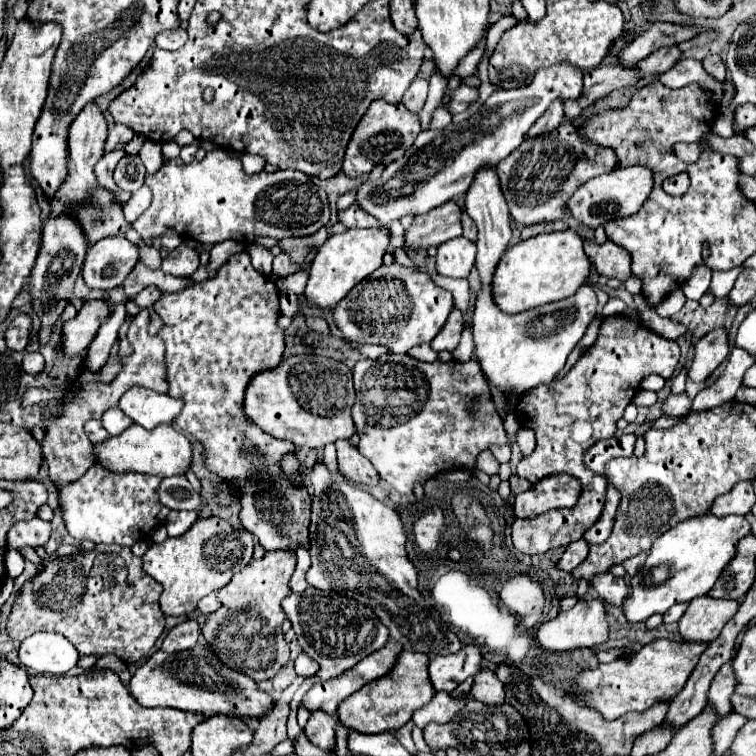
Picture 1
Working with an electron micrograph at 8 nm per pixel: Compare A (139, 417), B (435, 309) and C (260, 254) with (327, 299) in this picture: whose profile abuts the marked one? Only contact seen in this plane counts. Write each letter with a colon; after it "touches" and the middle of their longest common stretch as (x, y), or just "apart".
A: apart
B: touches (354, 286)
C: apart

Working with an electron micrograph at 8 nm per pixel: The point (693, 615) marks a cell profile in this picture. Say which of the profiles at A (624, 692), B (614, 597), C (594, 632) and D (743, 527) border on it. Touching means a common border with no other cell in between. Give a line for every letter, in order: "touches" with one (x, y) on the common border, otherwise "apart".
A: touches (694, 641)
B: apart
C: apart
D: touches (698, 596)

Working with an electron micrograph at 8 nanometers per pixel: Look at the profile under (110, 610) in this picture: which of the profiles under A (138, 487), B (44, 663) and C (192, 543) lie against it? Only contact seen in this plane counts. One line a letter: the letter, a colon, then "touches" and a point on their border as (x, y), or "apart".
A: touches (114, 543)
B: touches (57, 633)
C: touches (157, 583)

